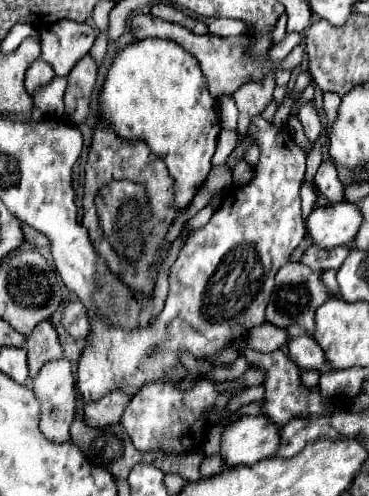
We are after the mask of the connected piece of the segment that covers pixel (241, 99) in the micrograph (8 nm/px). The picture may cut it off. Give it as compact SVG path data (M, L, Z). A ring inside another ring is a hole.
M268 76L260 82L252 82L248 86L242 86L234 94L234 102L238 106L238 134L244 138L250 130L252 118L256 114L262 114L262 110L272 102L274 92L274 76Z

